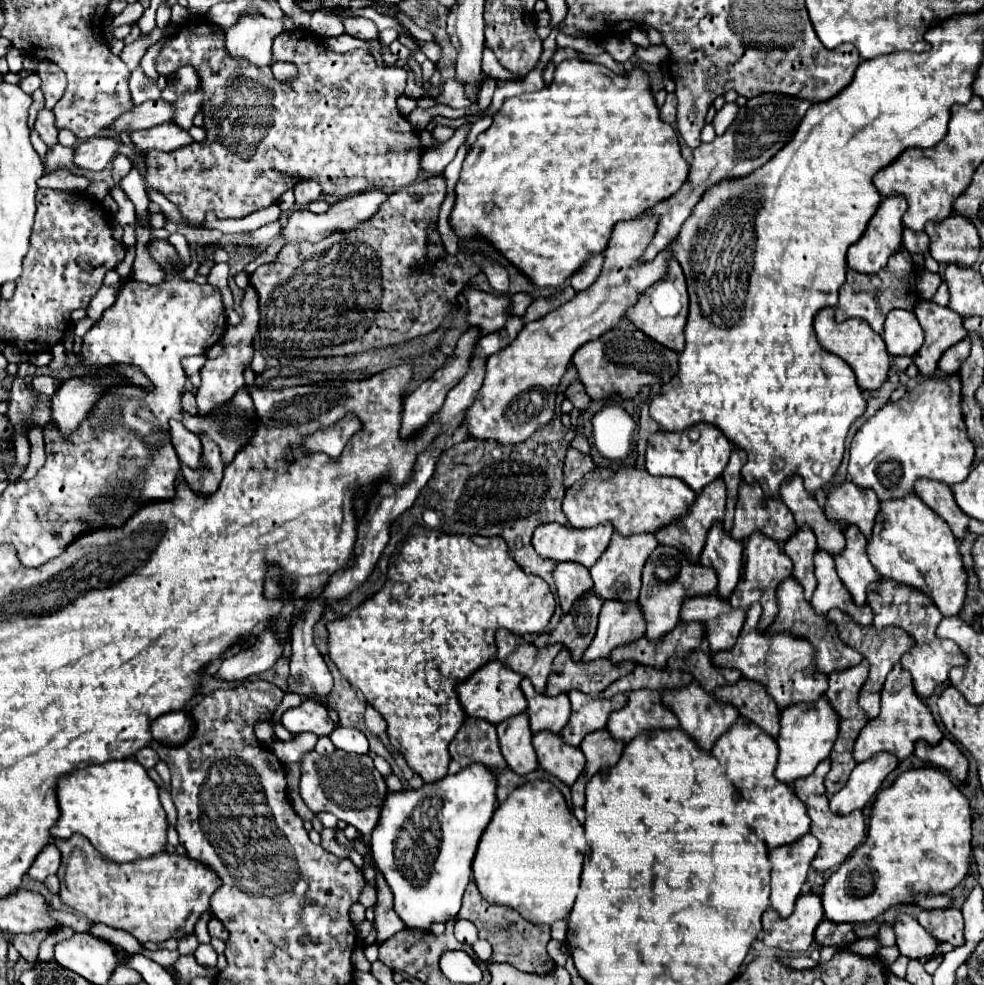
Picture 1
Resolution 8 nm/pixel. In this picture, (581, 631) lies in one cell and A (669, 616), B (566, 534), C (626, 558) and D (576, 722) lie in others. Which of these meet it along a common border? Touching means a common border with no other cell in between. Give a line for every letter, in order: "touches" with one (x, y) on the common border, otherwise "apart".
A: apart
B: apart
C: touches (597, 596)
D: apart

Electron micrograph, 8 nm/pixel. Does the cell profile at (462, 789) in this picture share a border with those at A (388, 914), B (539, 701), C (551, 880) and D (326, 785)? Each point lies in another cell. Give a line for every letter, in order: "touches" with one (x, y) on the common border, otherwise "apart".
A: touches (392, 895)
B: apart
C: touches (478, 843)
D: touches (380, 813)

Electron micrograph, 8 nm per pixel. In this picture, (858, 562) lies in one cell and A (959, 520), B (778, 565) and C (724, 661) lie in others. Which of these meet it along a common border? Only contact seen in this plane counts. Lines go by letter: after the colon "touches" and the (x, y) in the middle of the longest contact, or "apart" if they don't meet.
A: apart
B: apart
C: apart

